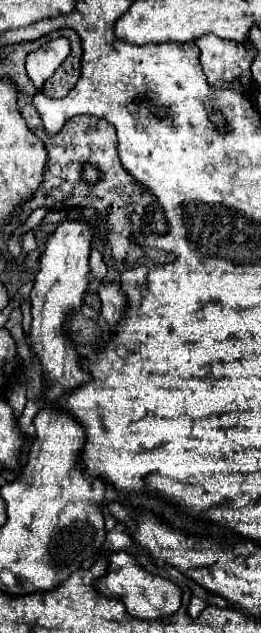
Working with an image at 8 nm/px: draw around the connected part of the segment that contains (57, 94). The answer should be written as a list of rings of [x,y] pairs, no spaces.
[[[64,28],[64,30],[58,30],[54,34],[48,34],[48,38],[56,38],[56,36],[70,38],[72,50],[70,50],[68,58],[64,60],[64,64],[54,72],[54,76],[48,78],[48,82],[44,82],[40,92],[50,96],[50,98],[64,98],[76,86],[76,82],[80,78],[82,46],[80,46],[80,36],[74,30],[70,30],[70,28]]]

